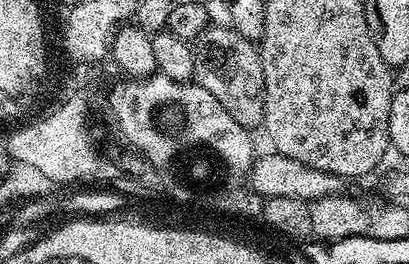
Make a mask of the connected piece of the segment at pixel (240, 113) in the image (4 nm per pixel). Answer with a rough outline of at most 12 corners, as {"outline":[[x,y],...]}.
{"outline":[[231,25],[195,39],[195,81],[238,124],[264,120],[257,43]]}

